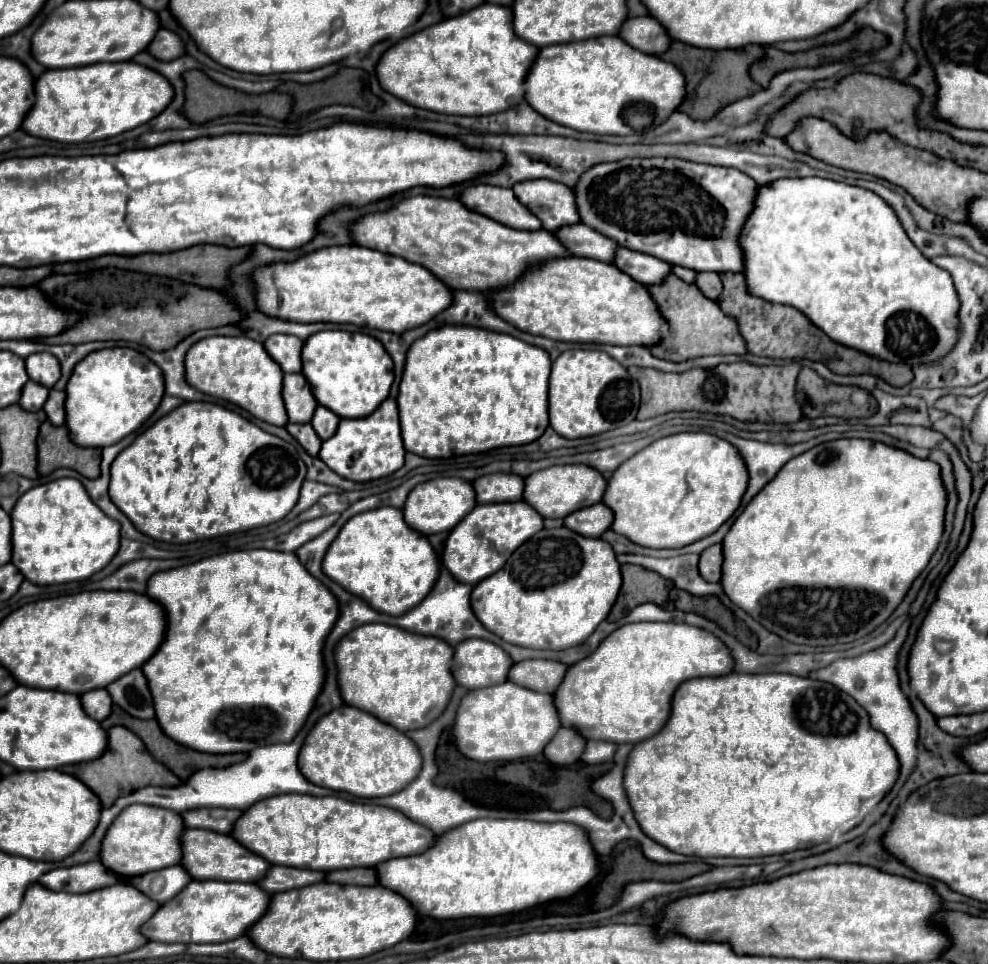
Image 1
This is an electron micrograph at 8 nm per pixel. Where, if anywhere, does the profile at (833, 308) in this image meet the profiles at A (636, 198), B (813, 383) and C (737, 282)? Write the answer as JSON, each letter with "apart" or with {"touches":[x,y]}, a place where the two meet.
{"A":{"touches":[743,227]},"B":"apart","C":{"touches":[820,328]}}

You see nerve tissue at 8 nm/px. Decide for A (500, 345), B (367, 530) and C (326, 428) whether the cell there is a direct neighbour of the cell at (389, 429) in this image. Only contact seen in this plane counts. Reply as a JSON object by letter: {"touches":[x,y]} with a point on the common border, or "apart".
{"A":{"touches":[399,425]},"B":"apart","C":{"touches":[334,432]}}

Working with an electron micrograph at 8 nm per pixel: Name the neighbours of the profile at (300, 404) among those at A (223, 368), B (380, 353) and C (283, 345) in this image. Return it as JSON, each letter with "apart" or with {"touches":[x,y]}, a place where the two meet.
{"A":{"touches":[283,399]},"B":{"touches":[311,387]},"C":{"touches":[292,372]}}

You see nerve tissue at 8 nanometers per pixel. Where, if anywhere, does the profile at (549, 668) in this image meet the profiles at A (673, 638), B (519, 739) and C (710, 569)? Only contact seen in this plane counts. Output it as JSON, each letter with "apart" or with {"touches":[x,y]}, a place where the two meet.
{"A":{"touches":[561,680]},"B":{"touches":[528,688]},"C":"apart"}

